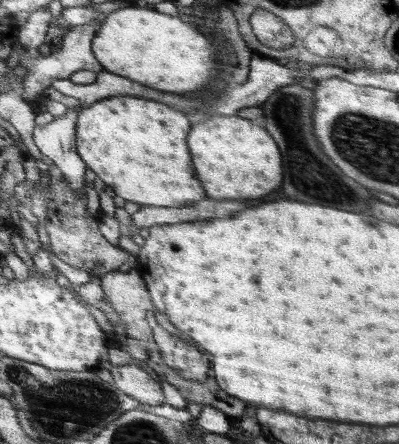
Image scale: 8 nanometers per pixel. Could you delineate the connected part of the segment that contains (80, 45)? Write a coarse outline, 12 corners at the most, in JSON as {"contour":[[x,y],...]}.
{"contour":[[98,22],[75,26],[62,51],[29,57],[17,42],[26,101],[51,92],[55,79],[105,70],[93,43]]}

